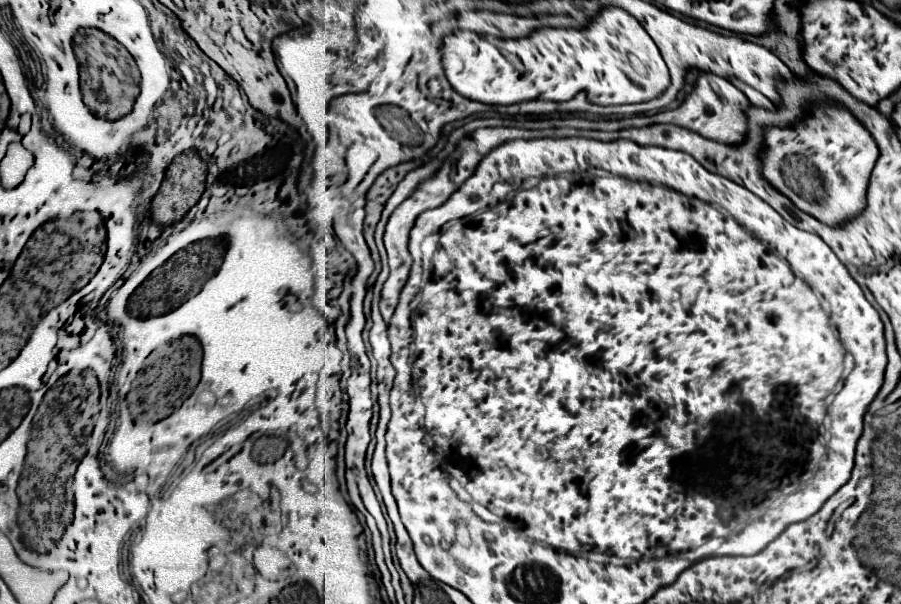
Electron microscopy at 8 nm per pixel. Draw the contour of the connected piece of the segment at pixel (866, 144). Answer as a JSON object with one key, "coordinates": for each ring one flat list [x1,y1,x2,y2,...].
{"coordinates":[[828,105,814,107,814,115,806,119,804,123,796,125,794,129,770,129,766,133,766,149,762,153,764,163,764,177,782,191,784,175,782,167,788,161,788,155,802,155,810,159,822,177,824,183,824,199,820,203,804,203,802,199,792,199,796,207,802,211,808,211,812,217,822,219,822,223,828,225,842,225,846,219,856,217,866,207,866,187,868,187,868,175,874,169,874,163,878,159,878,147,872,139,872,135,846,111,846,109,834,109]]}

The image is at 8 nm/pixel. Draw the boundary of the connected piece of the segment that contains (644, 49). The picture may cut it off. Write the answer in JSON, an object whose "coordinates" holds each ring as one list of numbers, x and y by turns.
{"coordinates":[[606,7,582,31,538,29,530,37,512,41,498,41,472,31,456,31,443,40,441,60,448,81,460,95,488,105,514,105,534,99,570,101,580,91,584,91,594,105,626,105,652,101,670,87,670,73,656,43,630,13,618,7]]}

